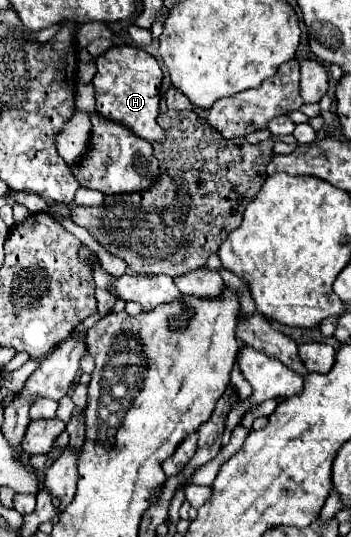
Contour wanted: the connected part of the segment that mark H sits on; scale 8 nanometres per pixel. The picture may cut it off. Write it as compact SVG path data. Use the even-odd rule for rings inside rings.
M112 47L96 59L96 75L92 79L96 95L96 111L100 117L128 127L134 135L154 143L164 141L166 135L158 127L158 103L160 103L160 83L162 69L158 61L138 47Z

